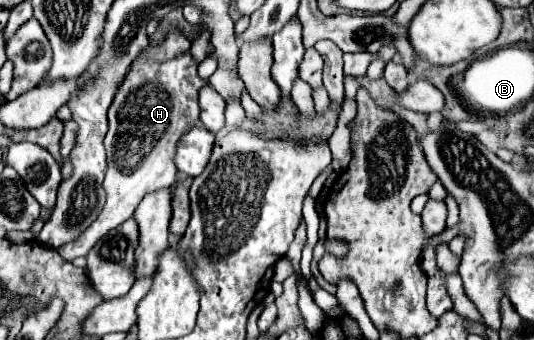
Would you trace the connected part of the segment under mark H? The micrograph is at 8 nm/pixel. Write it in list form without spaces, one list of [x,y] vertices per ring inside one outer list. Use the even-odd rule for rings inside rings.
[[[189,52],[167,62],[137,60],[131,66],[109,108],[109,132],[105,136],[107,174],[103,182],[107,192],[105,208],[73,244],[59,248],[59,254],[65,262],[75,260],[77,256],[87,256],[97,240],[135,214],[145,194],[161,190],[163,186],[171,186],[171,182],[177,180],[179,170],[173,162],[175,148],[181,136],[201,122],[199,90],[205,84],[207,82],[199,78],[197,62]]]

